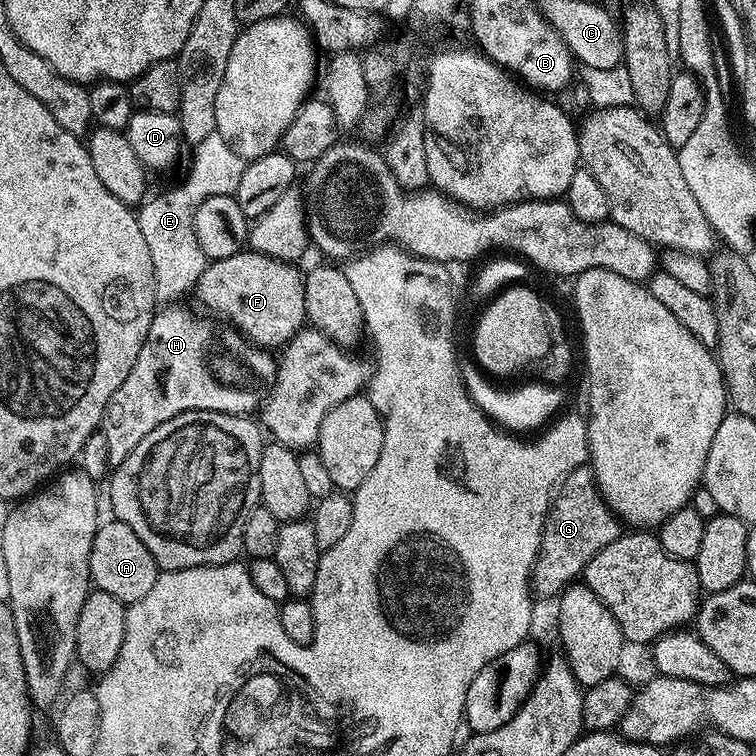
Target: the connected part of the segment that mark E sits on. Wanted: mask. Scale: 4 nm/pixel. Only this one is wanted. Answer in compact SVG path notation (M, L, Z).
M216 131L206 134L202 142L194 145L192 152L192 169L188 172L189 188L185 192L172 192L169 196L153 195L138 208L136 221L138 226L142 226L142 238L146 238L146 246L150 246L150 262L154 262L154 278L161 293L180 292L197 279L204 255L202 246L198 246L198 237L194 235L196 208L208 196L235 194L244 173L246 162Z

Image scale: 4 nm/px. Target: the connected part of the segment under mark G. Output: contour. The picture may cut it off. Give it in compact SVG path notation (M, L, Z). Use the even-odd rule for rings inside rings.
M588 466L573 468L565 474L555 489L548 513L544 516L544 529L540 535L540 549L532 567L531 587L540 596L555 597L570 581L583 573L584 567L602 550L622 535L622 525L600 496L592 469Z

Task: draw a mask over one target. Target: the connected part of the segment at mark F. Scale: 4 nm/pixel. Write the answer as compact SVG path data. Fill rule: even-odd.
M241 250L230 258L211 261L207 267L194 284L197 298L218 319L229 320L234 327L241 328L256 343L253 345L257 349L268 350L271 344L283 345L293 333L305 327L304 276L295 263Z

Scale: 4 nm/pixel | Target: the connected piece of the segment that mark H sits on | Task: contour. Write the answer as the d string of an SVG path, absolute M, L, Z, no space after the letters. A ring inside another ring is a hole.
M176 304L169 308L161 307L152 319L146 342L142 342L142 350L138 350L138 358L134 358L134 366L130 366L130 374L126 374L126 382L122 382L118 390L114 390L110 402L104 408L102 431L108 447L109 465L122 463L130 450L134 450L134 446L138 446L138 442L142 442L142 438L146 438L146 434L154 430L154 426L183 412L210 410L235 416L255 413L261 407L262 393L265 391L266 381L273 375L274 368L271 363L268 365L268 360L264 357L267 355L263 351L251 351L245 356L240 348L231 352L224 345L223 338L206 321L196 320L194 313L187 312Z

